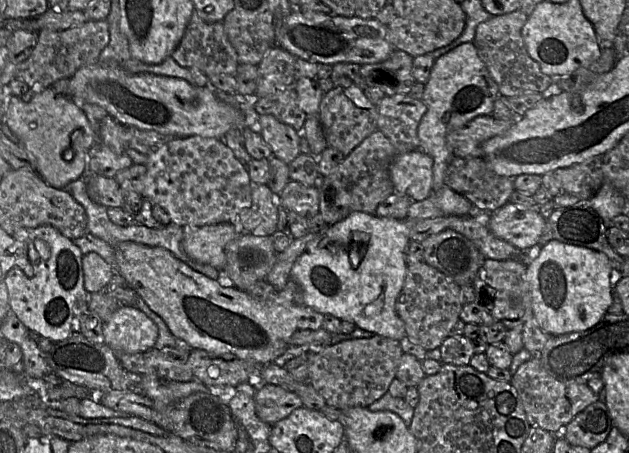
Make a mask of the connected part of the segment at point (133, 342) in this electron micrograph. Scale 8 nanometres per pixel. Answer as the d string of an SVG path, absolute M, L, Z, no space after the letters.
M120 306L103 323L105 343L115 352L145 352L154 347L158 329L145 313L137 308Z

